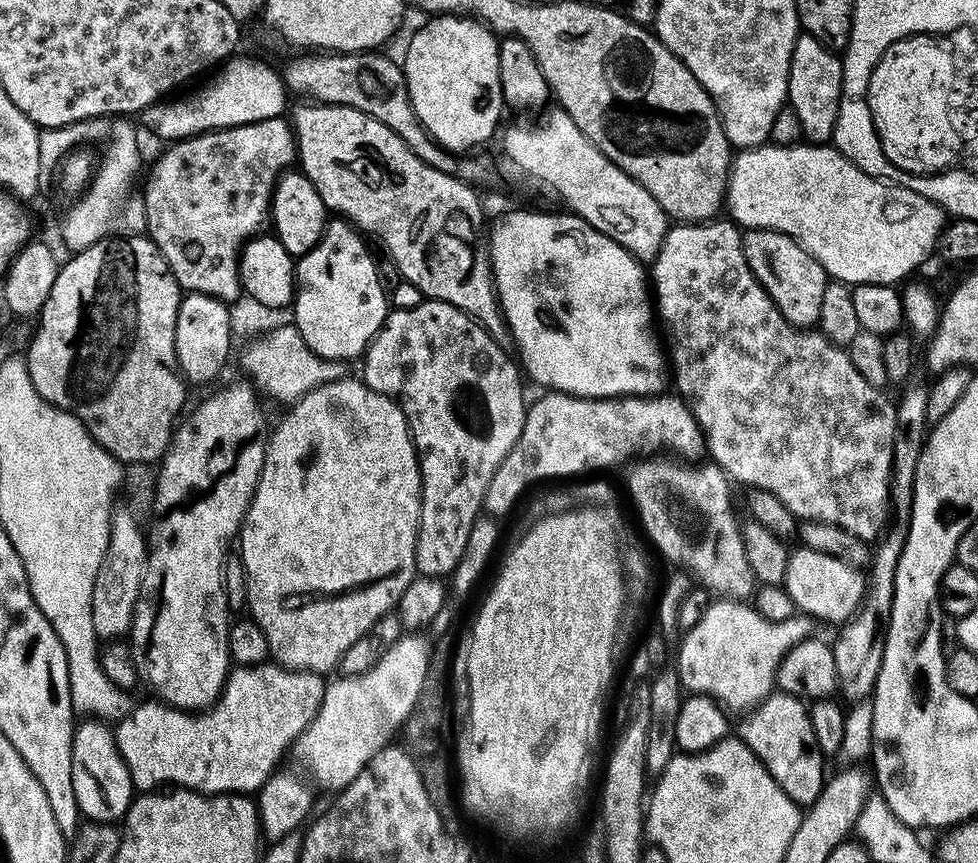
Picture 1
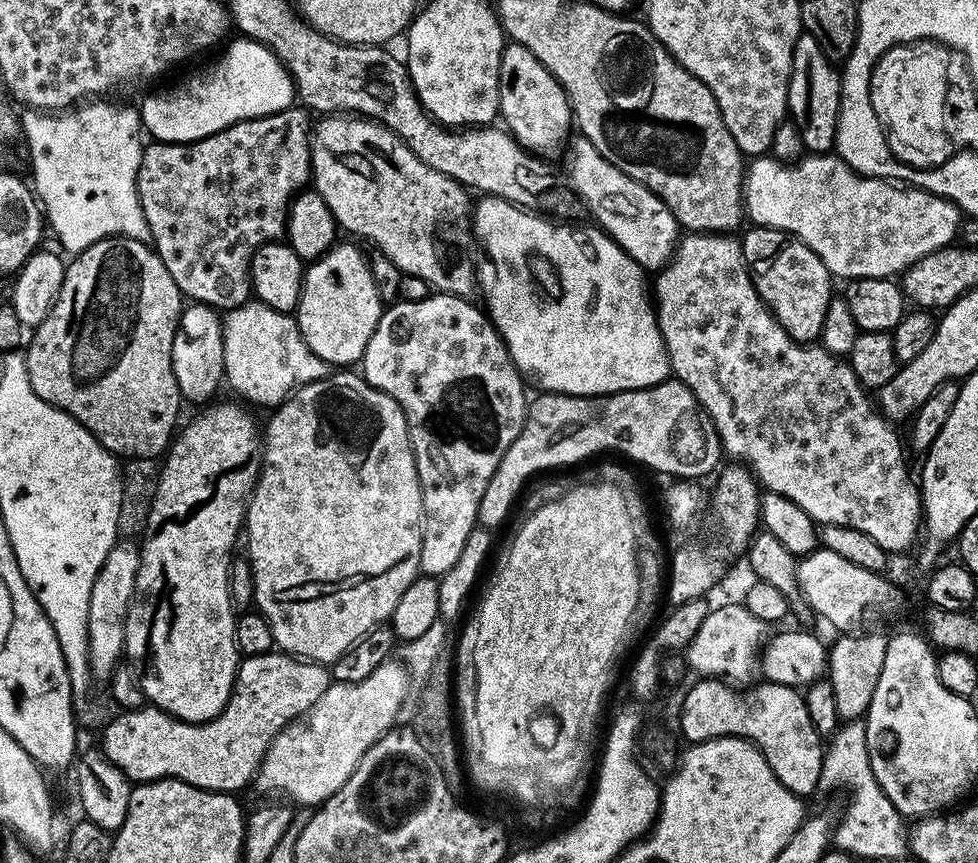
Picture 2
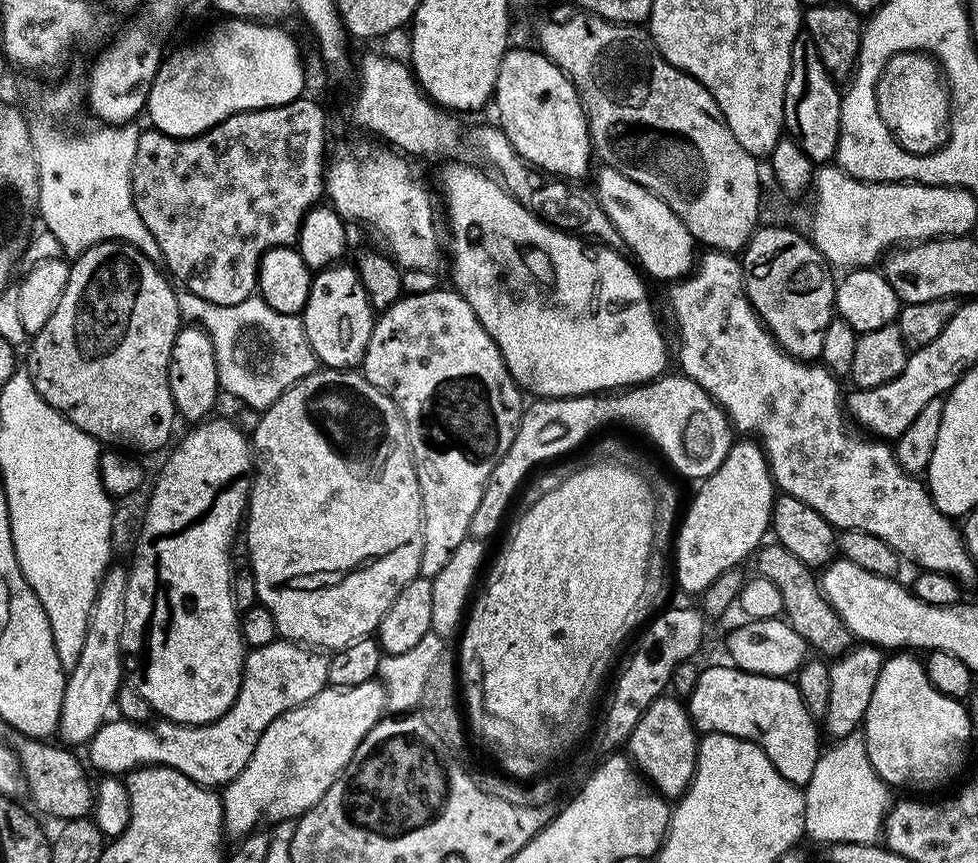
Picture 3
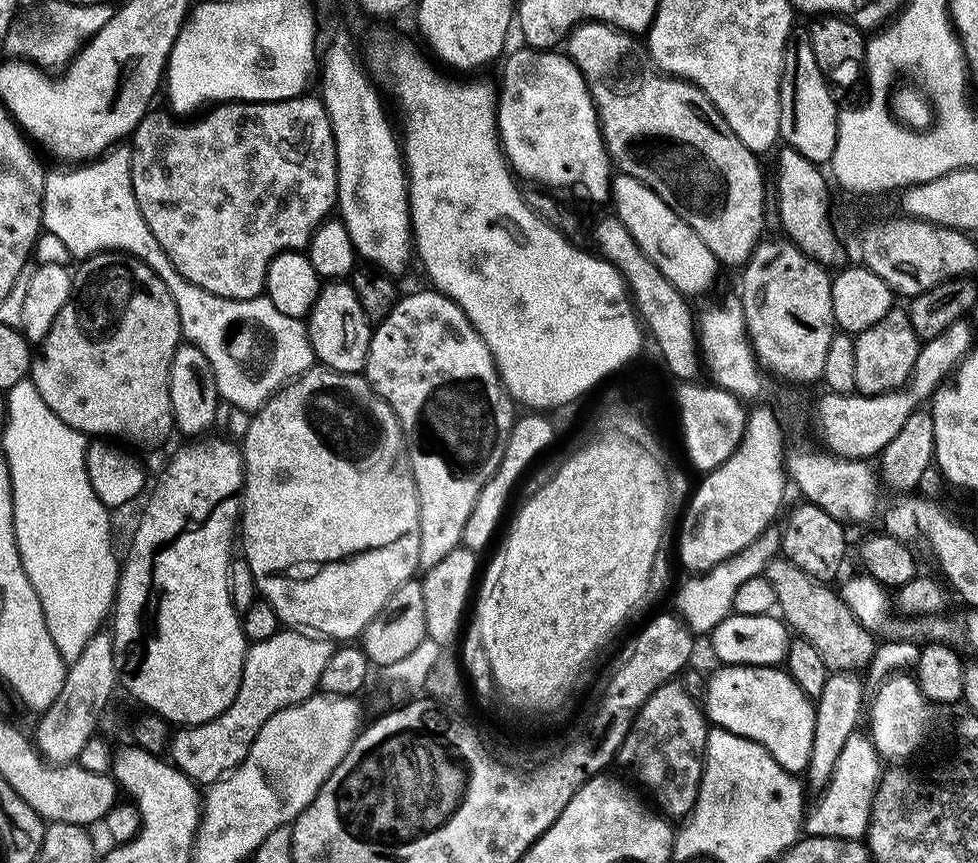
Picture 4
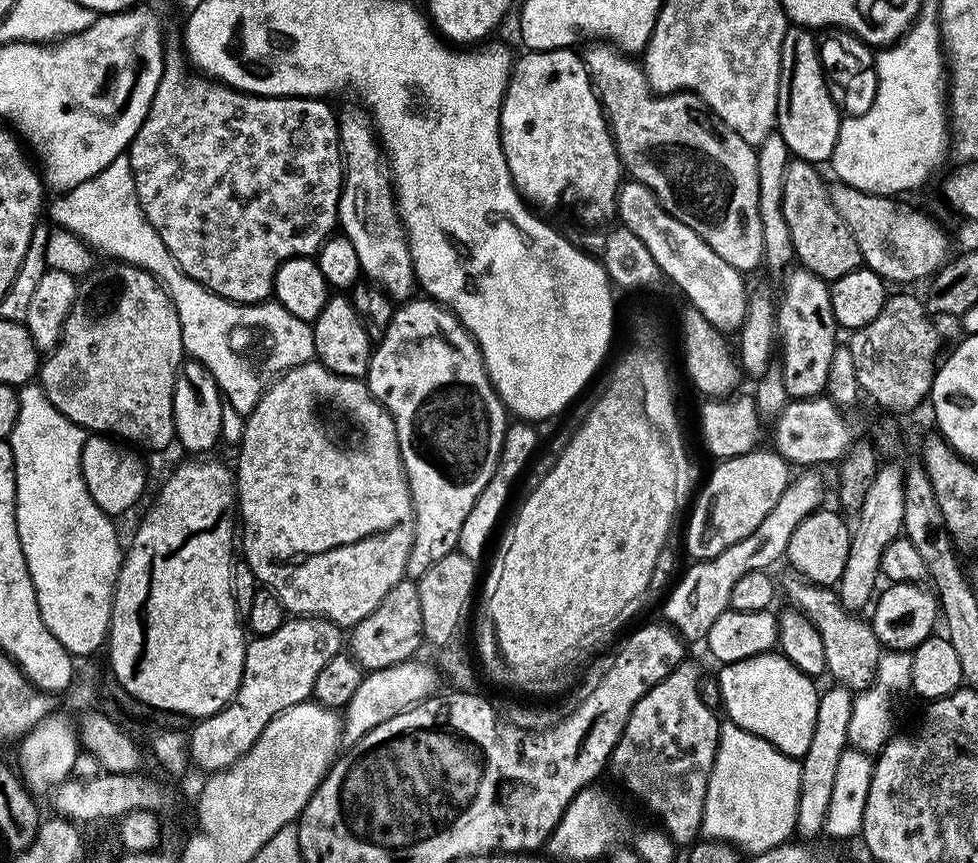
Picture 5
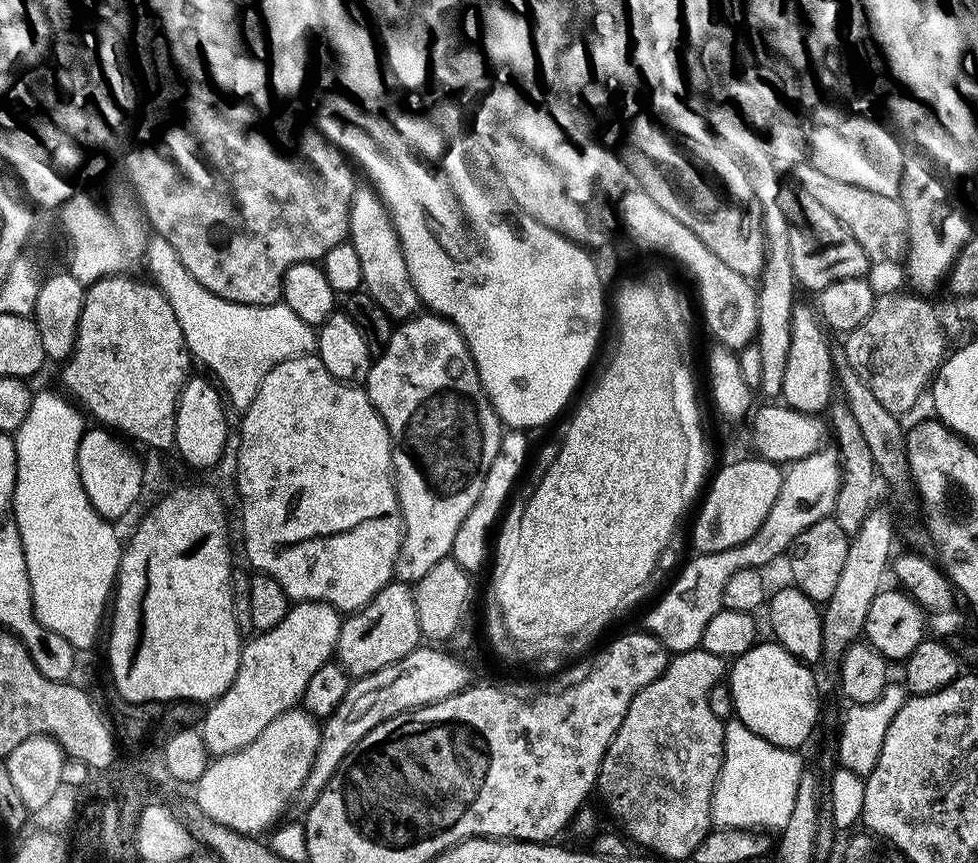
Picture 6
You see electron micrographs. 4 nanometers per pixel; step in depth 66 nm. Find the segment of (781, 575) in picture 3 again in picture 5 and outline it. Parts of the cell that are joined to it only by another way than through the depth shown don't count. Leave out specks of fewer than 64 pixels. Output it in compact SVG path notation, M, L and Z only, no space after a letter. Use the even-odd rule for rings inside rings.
M791 578L782 584L782 592L788 595L793 609L799 612L805 620L809 620L822 638L822 646L826 650L827 675L833 676L835 683L841 688L855 694L865 692L876 677L878 662L882 655L882 645L874 634L871 623L867 619L859 620L859 615L853 614L840 605L839 595L831 588L819 588L809 584L803 578Z

